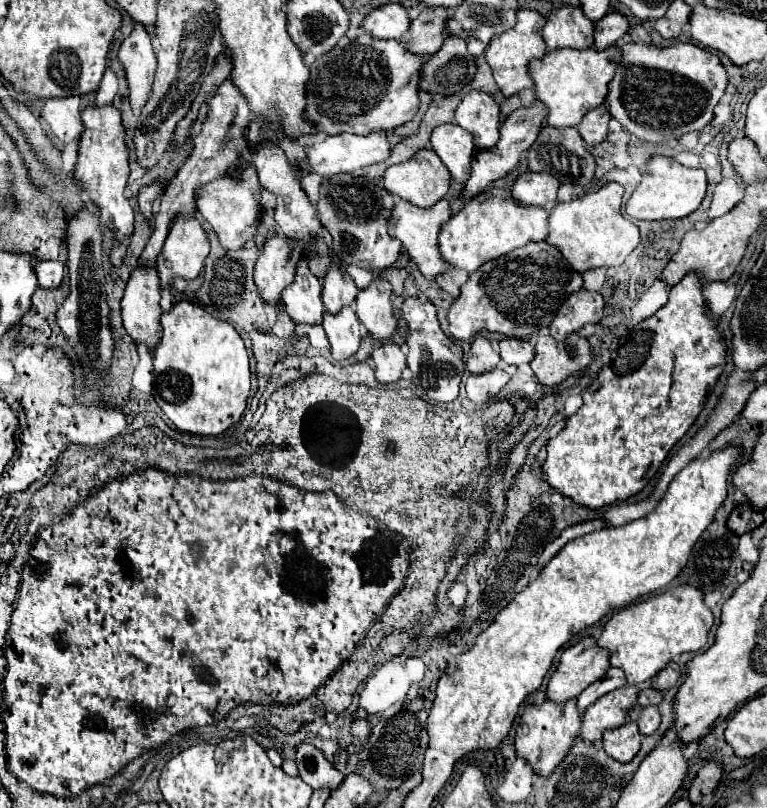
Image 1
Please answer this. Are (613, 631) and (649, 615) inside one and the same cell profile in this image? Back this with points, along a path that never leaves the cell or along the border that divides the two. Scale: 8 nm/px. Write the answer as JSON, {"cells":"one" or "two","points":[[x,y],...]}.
{"cells":"one","points":[[630,623]]}

